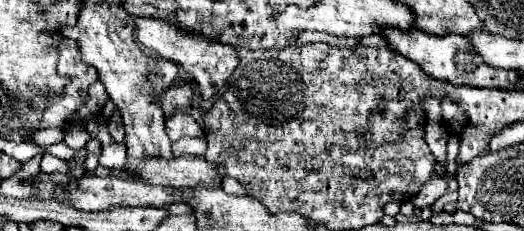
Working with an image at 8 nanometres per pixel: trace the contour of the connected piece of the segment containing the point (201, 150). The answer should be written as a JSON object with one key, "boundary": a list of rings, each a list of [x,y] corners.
{"boundary":[[[181,138],[173,142],[173,156],[181,156],[181,154],[205,156],[205,150],[207,150],[205,138]]]}

